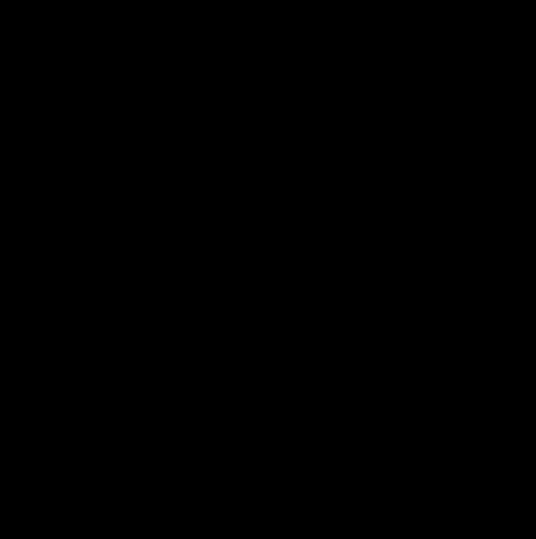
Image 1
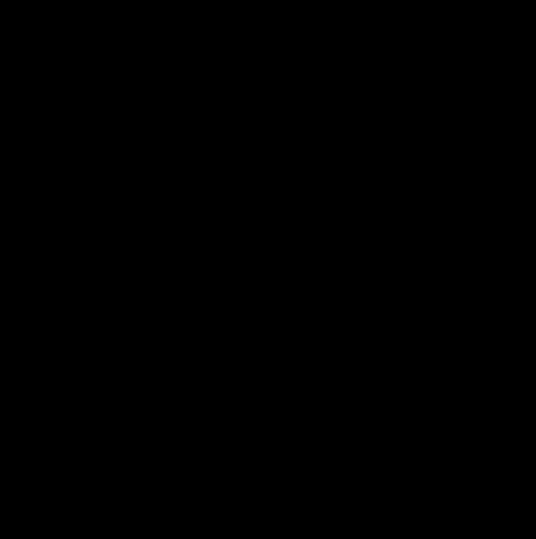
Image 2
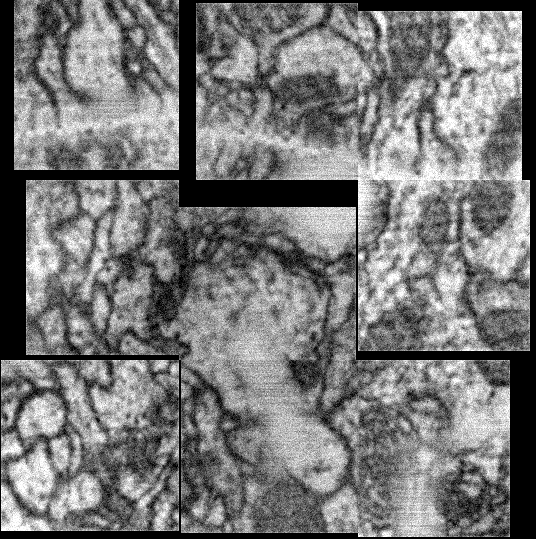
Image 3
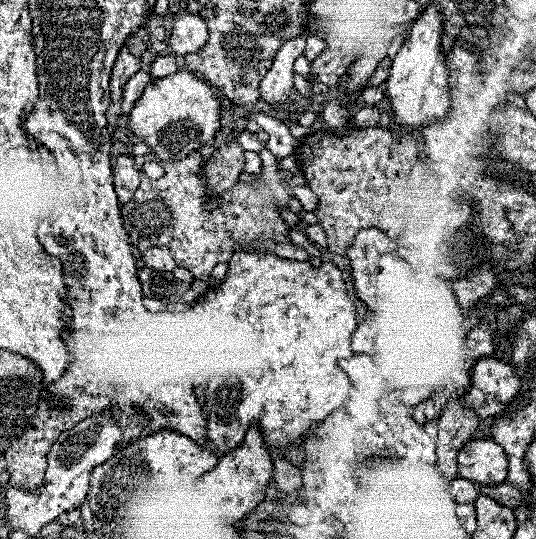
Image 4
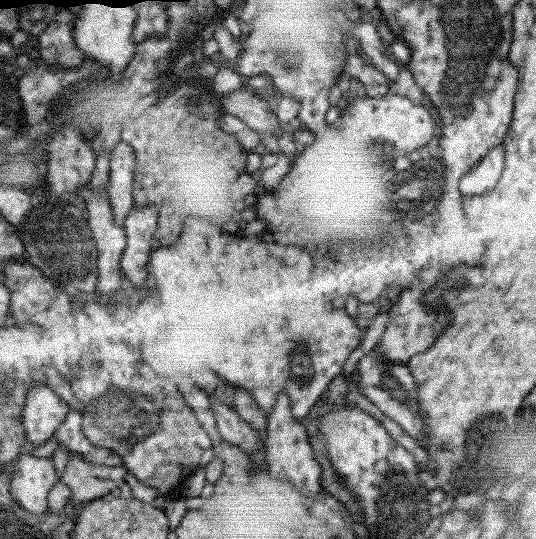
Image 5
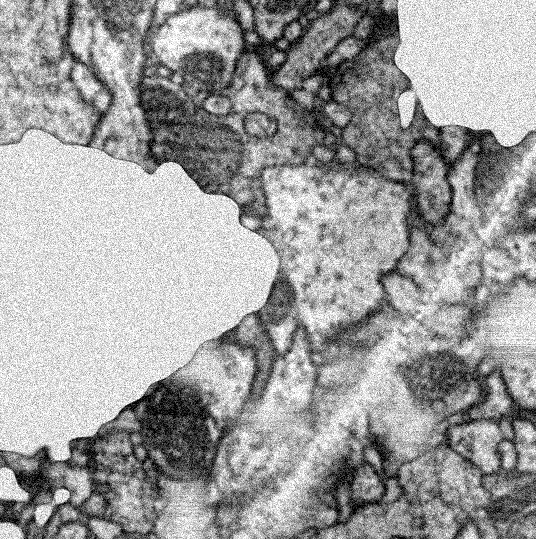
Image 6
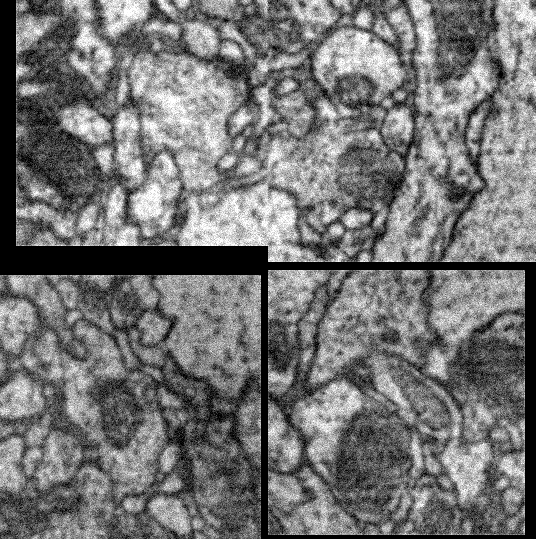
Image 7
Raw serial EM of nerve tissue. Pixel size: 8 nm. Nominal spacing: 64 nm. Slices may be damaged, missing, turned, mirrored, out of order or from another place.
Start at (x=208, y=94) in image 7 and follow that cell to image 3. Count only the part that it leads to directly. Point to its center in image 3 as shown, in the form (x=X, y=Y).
(x=173, y=143)

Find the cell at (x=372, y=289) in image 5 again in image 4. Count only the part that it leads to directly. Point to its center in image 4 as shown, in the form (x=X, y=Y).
(x=158, y=259)

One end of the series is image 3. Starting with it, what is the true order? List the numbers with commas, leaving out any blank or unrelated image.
3, 4, 7, 6, 5

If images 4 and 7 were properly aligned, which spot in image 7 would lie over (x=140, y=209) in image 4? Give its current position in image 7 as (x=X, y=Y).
(x=382, y=163)

